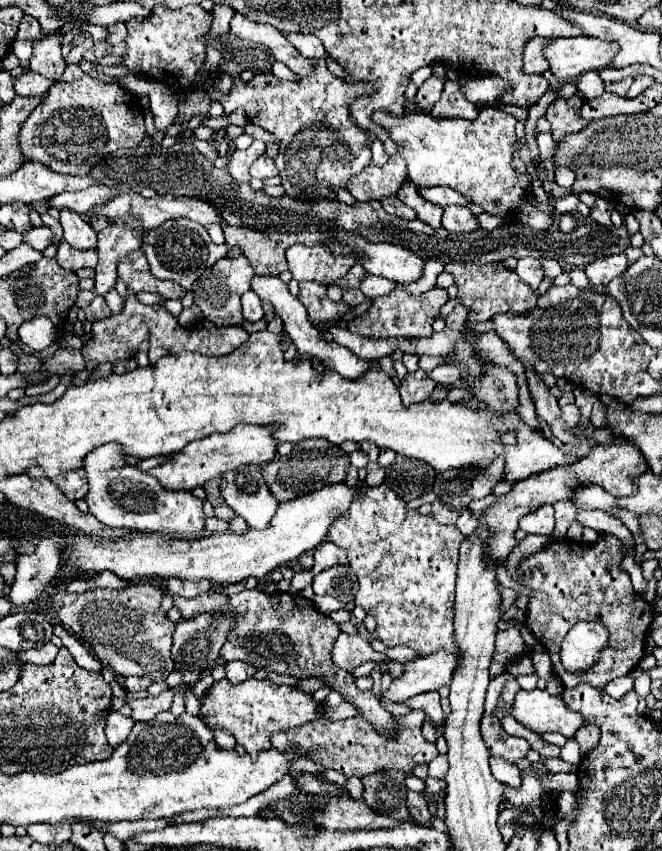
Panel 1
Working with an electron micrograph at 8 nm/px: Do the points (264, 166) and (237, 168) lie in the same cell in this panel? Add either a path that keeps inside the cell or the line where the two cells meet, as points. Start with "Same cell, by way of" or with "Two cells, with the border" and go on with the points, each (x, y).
Two cells, with the border (252, 177), (250, 174), (250, 167), (253, 165), (253, 162), (255, 162), (255, 160), (259, 158), (259, 156), (261, 156), (261, 154), (265, 153)

